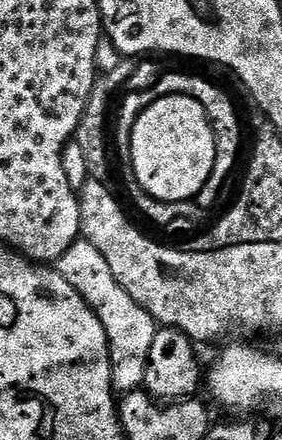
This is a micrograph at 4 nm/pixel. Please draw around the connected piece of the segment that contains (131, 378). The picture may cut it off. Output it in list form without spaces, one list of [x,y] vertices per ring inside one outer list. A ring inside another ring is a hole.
[[[86,240],[74,241],[72,247],[56,263],[56,268],[65,281],[84,298],[104,327],[109,341],[110,378],[115,392],[125,395],[139,390],[146,380],[146,367],[150,361],[152,341],[158,330],[155,318],[148,314],[148,311],[144,311],[128,291],[120,286],[109,270],[104,255]]]

